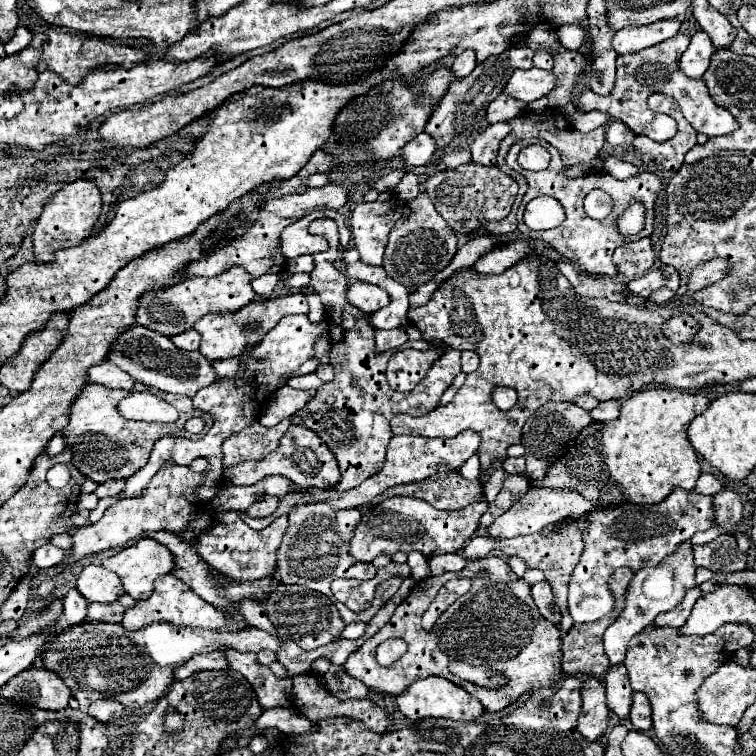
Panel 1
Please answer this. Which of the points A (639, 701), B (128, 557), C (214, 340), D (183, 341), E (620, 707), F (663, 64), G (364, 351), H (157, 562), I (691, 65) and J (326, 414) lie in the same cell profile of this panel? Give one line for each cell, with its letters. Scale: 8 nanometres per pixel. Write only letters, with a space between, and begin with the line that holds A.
A
B H
C
D
E
F
G J
I

